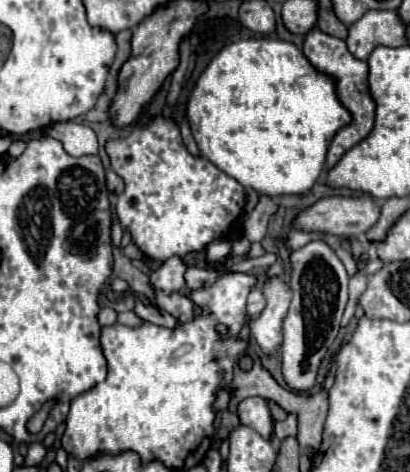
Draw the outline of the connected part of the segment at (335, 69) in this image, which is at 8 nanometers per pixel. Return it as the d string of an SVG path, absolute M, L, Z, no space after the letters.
M311 29L307 33L305 45L303 45L303 53L313 63L313 67L317 71L329 73L329 75L333 75L337 79L339 99L353 115L353 121L345 129L339 129L339 133L331 141L331 147L329 147L329 153L327 153L327 171L329 171L333 165L337 165L337 161L341 159L343 153L347 153L353 145L363 141L373 129L373 123L375 123L375 101L373 101L373 97L369 93L369 81L367 81L369 67L367 67L365 61L361 61L361 59L357 59L357 57L353 57L349 53L345 41L341 41L337 37L331 37L331 35L327 35L327 33L319 31L319 29Z

